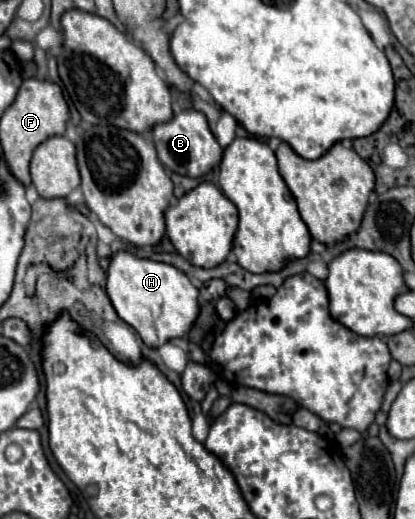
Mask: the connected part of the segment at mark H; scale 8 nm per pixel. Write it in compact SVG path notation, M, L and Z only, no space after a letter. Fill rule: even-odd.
M131 252L113 254L107 270L107 294L121 320L133 326L149 348L159 348L173 338L185 336L199 316L199 290L171 264L137 258Z

